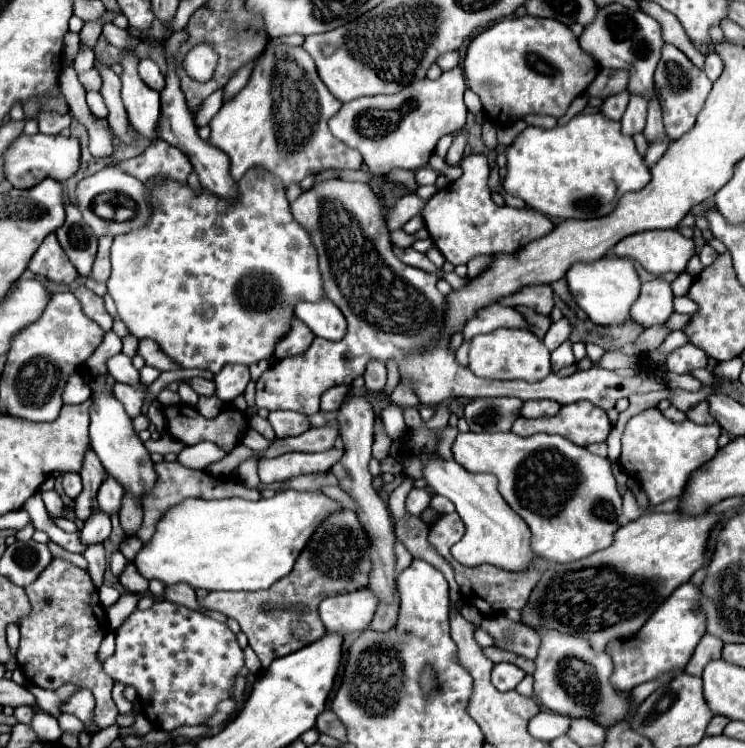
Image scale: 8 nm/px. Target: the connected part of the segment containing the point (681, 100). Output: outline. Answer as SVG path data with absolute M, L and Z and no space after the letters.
M664 45L660 63L656 67L654 85L656 85L658 97L662 97L660 107L662 107L662 115L664 115L666 135L670 133L670 139L676 141L684 133L688 133L690 127L694 127L696 117L704 109L704 101L712 89L712 81L704 75L704 71L696 69L692 65L692 61L688 61L688 57L680 49L676 49L674 45Z

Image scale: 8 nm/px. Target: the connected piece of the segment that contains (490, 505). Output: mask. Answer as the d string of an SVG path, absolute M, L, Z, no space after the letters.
M436 459L426 465L424 479L438 495L448 497L456 505L456 511L466 525L464 537L450 549L458 563L466 567L488 563L508 571L518 571L524 569L532 557L536 557L536 553L530 549L528 525L522 521L522 517L518 517L518 513L510 509L510 505L506 505L504 497L498 493L498 479L494 475L468 473L456 461Z

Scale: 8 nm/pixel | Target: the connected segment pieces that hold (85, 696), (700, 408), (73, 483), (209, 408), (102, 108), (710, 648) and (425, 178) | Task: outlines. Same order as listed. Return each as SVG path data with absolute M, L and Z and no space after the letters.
M78 689L66 701L60 703L62 713L76 715L84 725L94 725L96 701L88 689Z
M700 401L694 409L690 409L690 411L688 411L688 419L690 419L690 421L694 421L694 423L700 423L700 425L716 423L716 419L710 415L708 401Z
M64 473L62 487L64 487L64 493L74 499L74 497L78 497L80 491L82 491L82 479L78 477L78 473Z
M200 397L196 409L198 409L204 417L210 419L210 417L216 417L218 411L222 409L222 401L220 401L218 397Z
M94 91L86 93L86 101L88 101L90 111L92 111L96 117L100 117L100 119L106 119L106 117L108 117L108 109L106 109L106 103L104 103L104 99L102 99L100 93L94 93Z
M704 635L702 641L698 643L690 663L686 665L686 673L688 675L694 675L694 677L700 677L706 663L710 663L712 659L720 659L720 651L722 651L722 641L718 641L716 637L710 637L710 635Z
M422 167L416 171L418 185L432 185L436 181L436 177L438 177L438 173L432 167Z

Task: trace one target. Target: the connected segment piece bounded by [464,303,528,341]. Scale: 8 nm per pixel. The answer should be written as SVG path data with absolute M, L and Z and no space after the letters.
M494 303L486 309L482 309L466 327L464 327L464 341L472 339L478 333L490 333L498 327L514 327L514 329L528 329L528 321L522 313L518 313L512 307L504 307L500 303Z

